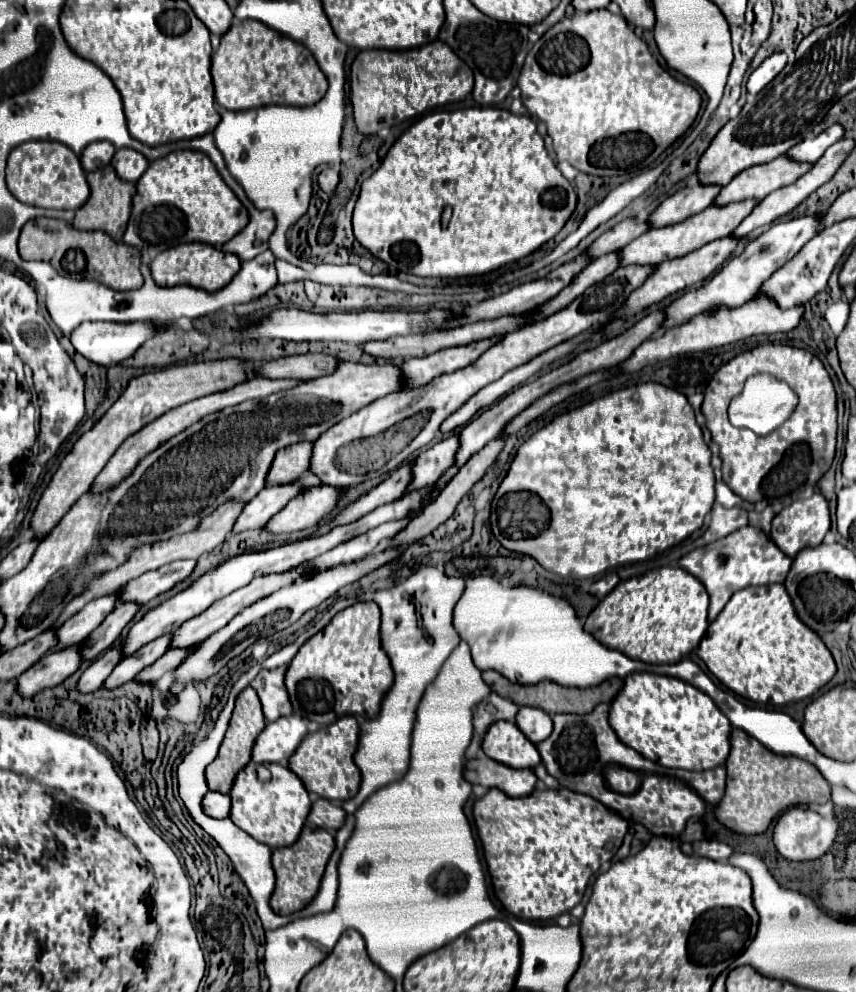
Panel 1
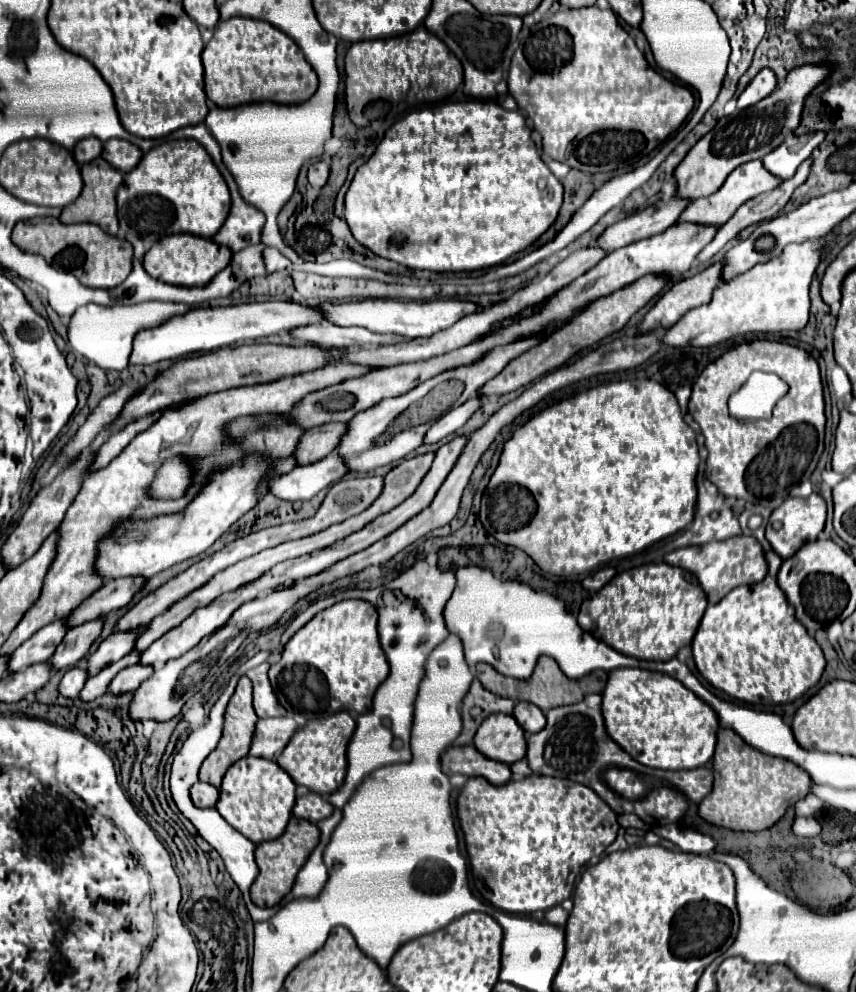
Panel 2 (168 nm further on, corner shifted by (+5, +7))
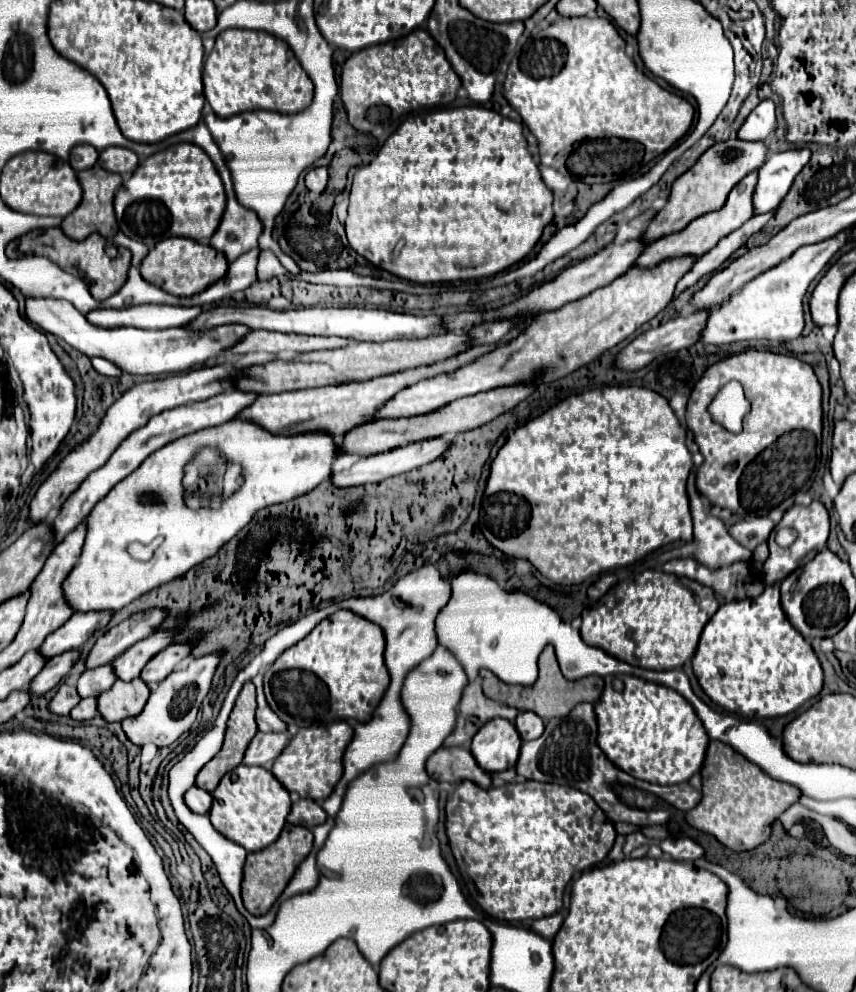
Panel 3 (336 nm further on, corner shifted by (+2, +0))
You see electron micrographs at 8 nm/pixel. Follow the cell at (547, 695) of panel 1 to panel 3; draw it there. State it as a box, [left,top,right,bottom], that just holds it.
[483,646,595,718]

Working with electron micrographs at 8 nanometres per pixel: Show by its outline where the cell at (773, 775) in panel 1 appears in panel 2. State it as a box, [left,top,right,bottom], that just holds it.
[698,729,812,831]

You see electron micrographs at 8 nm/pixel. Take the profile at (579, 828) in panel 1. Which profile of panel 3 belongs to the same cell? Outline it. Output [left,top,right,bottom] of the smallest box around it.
[445,780,615,922]

